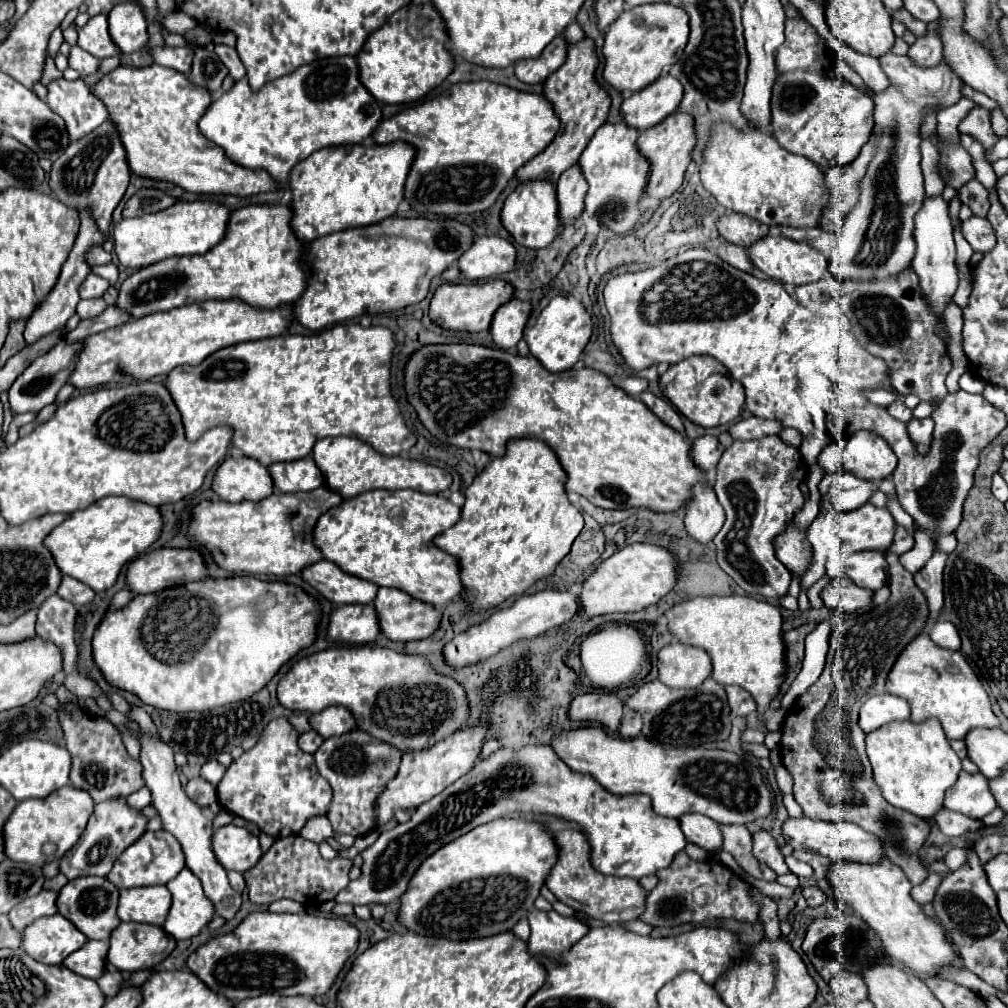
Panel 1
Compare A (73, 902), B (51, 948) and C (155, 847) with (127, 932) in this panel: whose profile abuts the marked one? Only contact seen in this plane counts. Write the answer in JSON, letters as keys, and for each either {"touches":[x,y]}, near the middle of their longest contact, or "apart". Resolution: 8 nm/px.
{"A":{"touches":[113,930]},"B":"apart","C":"apart"}

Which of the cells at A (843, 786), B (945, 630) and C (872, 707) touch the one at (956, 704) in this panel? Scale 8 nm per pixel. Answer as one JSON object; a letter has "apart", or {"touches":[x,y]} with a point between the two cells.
{"A":{"touches":[897,658]},"B":{"touches":[939,645]},"C":{"touches":[905,699]}}

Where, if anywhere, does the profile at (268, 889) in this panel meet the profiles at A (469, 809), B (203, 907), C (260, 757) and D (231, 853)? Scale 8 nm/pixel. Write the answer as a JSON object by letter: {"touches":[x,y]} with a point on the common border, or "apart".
{"A":{"touches":[342,889]},"B":"apart","C":{"touches":[287,836]},"D":{"touches":[253,865]}}

